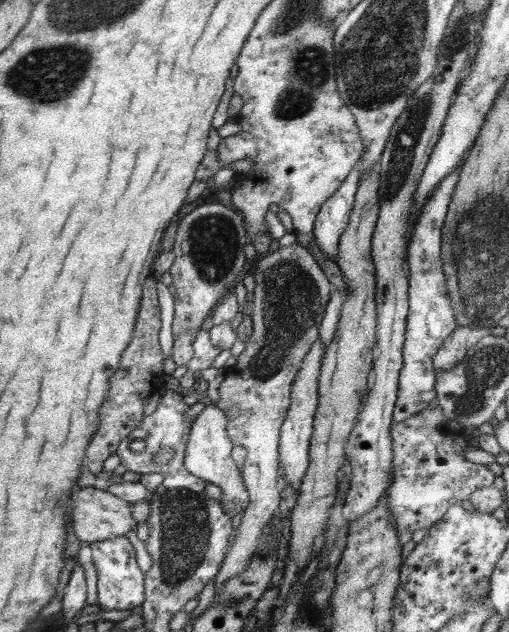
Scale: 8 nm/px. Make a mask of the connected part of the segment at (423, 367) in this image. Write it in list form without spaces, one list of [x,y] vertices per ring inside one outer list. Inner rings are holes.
[[[460,163],[450,174],[447,174],[428,195],[422,205],[421,213],[408,238],[405,255],[406,269],[409,278],[408,300],[409,311],[405,341],[403,344],[403,365],[399,374],[397,401],[393,410],[393,422],[402,422],[415,413],[428,408],[436,401],[435,366],[433,356],[441,348],[442,343],[458,327],[455,310],[451,298],[446,292],[446,277],[441,259],[442,227],[447,210],[454,194],[461,171]]]

